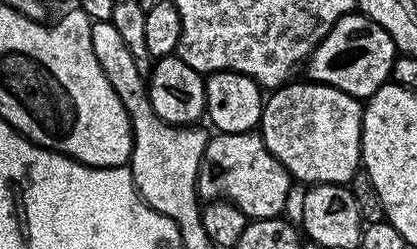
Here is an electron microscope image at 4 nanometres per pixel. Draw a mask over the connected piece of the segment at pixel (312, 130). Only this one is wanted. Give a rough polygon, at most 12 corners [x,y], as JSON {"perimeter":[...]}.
{"perimeter":[[289,82],[258,125],[305,185],[347,185],[362,168],[361,101]]}

